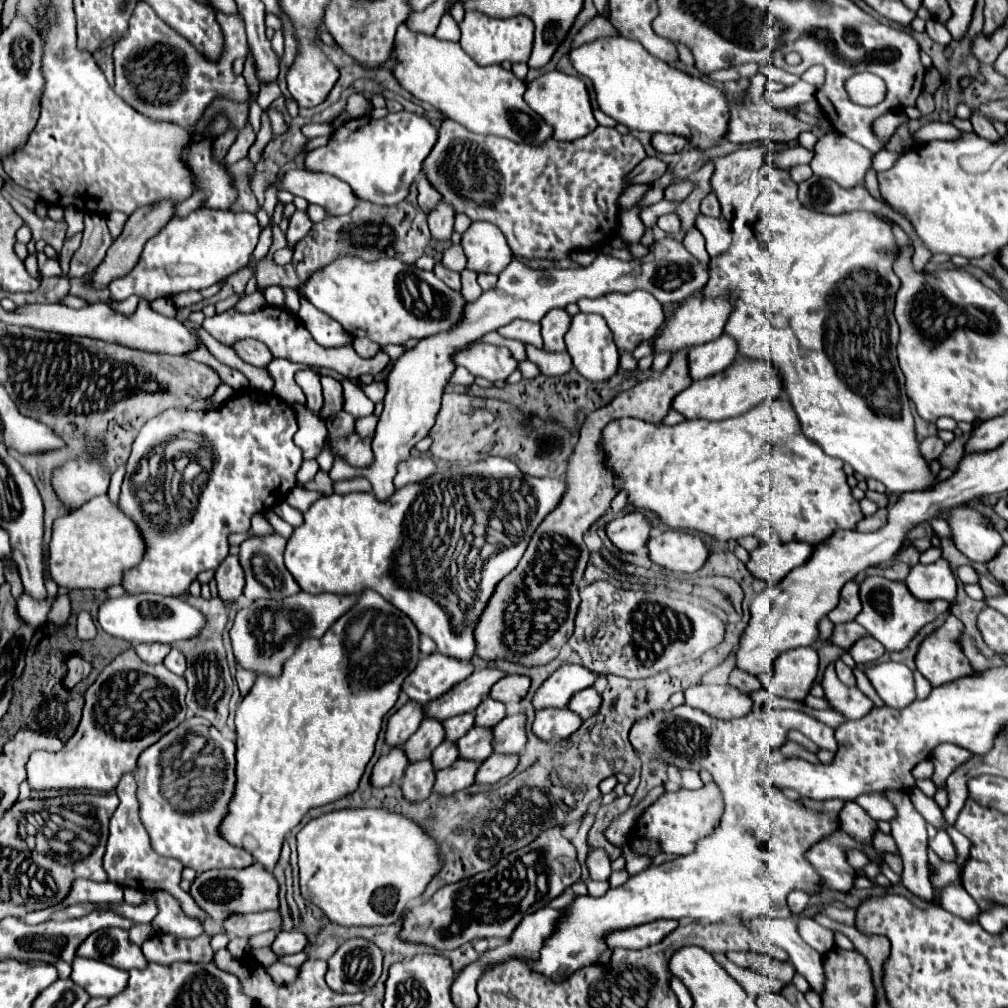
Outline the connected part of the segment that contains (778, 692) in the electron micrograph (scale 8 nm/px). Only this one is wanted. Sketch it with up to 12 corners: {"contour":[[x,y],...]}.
{"contour":[[812,647],[784,651],[760,675],[776,697],[804,701],[818,675]]}

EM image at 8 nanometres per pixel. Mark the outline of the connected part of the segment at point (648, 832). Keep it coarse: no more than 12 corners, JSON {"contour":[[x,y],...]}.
{"contour":[[710,783],[652,803],[632,837],[692,853],[716,829],[722,793]]}

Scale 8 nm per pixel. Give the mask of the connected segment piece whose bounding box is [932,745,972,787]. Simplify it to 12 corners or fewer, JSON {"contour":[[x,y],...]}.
{"contour":[[938,745],[932,751],[932,781],[946,783],[952,769],[972,757],[968,749]]}

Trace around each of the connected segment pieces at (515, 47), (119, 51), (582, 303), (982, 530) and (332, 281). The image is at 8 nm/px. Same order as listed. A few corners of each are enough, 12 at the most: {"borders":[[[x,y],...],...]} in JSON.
{"borders":[[[468,11],[460,47],[478,63],[526,63],[534,23]],[[144,1],[114,47],[114,91],[192,133],[216,95],[246,101],[244,19],[204,59]],[[648,291],[580,299],[608,323],[618,351],[656,335],[664,309]],[[974,507],[950,509],[956,547],[986,563],[1004,547]],[[338,257],[300,287],[380,347],[452,329],[446,283]]]}

